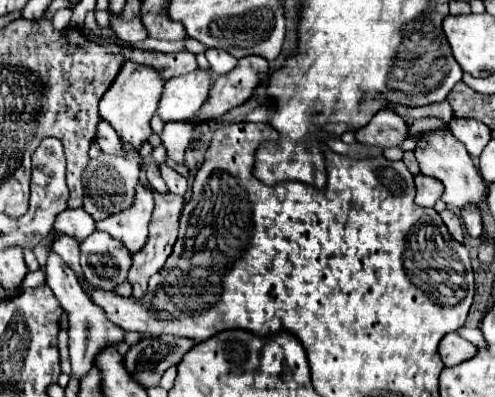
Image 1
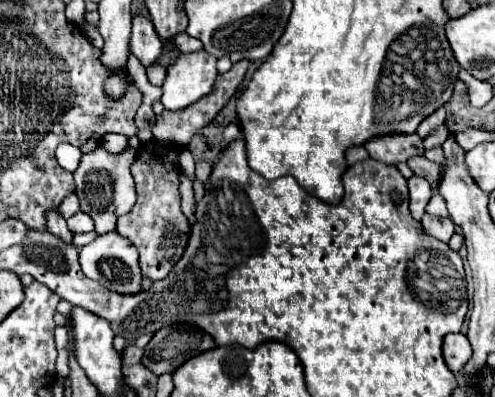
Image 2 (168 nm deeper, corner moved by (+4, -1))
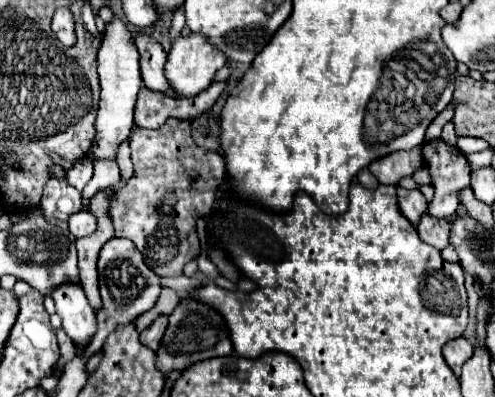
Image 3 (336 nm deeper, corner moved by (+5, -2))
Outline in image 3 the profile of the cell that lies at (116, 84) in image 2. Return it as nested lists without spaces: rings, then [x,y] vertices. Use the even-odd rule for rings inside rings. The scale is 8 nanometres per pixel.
[[[113,19],[113,23],[107,25],[107,31],[103,35],[101,51],[97,55],[99,63],[99,79],[101,79],[101,101],[99,101],[99,113],[95,121],[95,137],[91,143],[91,157],[93,159],[117,159],[119,145],[129,137],[131,125],[133,125],[133,111],[137,93],[141,87],[141,73],[139,73],[139,53],[135,43],[131,41],[131,33],[123,25],[121,19]]]

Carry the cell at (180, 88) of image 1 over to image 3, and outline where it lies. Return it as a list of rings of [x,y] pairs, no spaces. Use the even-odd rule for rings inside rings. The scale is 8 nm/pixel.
[[[191,33],[189,37],[179,37],[173,41],[165,63],[165,77],[169,79],[171,87],[179,93],[179,97],[193,97],[211,85],[215,71],[221,69],[225,63],[227,57],[219,47],[213,47],[213,43],[205,41],[205,35]]]

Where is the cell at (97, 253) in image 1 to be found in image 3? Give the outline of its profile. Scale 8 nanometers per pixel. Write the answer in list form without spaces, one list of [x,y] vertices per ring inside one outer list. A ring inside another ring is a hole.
[[[113,237],[109,239],[99,255],[99,287],[103,297],[103,307],[97,311],[97,335],[91,339],[89,353],[101,349],[105,337],[115,331],[117,325],[125,325],[135,321],[141,313],[155,307],[161,291],[161,277],[155,275],[143,261],[143,255],[129,239]]]

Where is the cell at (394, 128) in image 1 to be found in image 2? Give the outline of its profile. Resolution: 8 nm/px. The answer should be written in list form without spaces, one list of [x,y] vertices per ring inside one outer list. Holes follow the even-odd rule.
[[[386,134],[386,138],[370,138],[366,140],[366,150],[374,160],[384,164],[406,162],[410,156],[422,154],[422,138],[418,134]]]

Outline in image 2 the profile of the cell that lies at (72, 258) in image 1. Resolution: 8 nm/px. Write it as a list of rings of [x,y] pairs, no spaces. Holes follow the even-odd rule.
[[[54,210],[46,212],[46,218],[48,218],[48,230],[52,234],[58,234],[58,238],[62,238],[62,242],[70,242],[72,244],[72,232],[66,228],[66,220]]]

